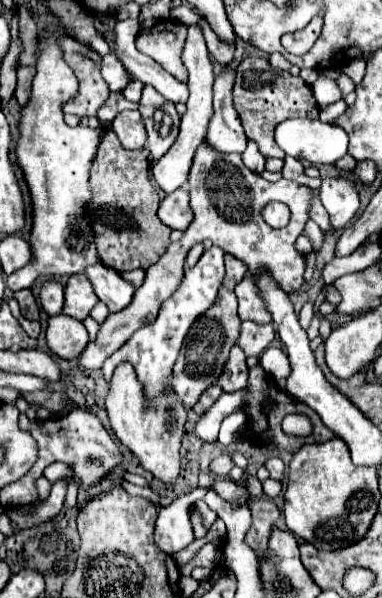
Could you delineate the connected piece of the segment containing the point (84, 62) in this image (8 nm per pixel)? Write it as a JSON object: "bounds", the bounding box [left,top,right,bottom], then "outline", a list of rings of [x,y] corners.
{"bounds":[60,36,110,118],"outline":[[[64,36],[60,38],[60,42],[62,42],[64,58],[80,82],[78,98],[70,100],[64,106],[64,112],[80,118],[96,116],[96,110],[102,106],[102,102],[108,98],[108,92],[110,92],[106,82],[100,76],[100,64],[96,64],[100,62],[100,56],[88,46],[82,46],[74,38]]]}

